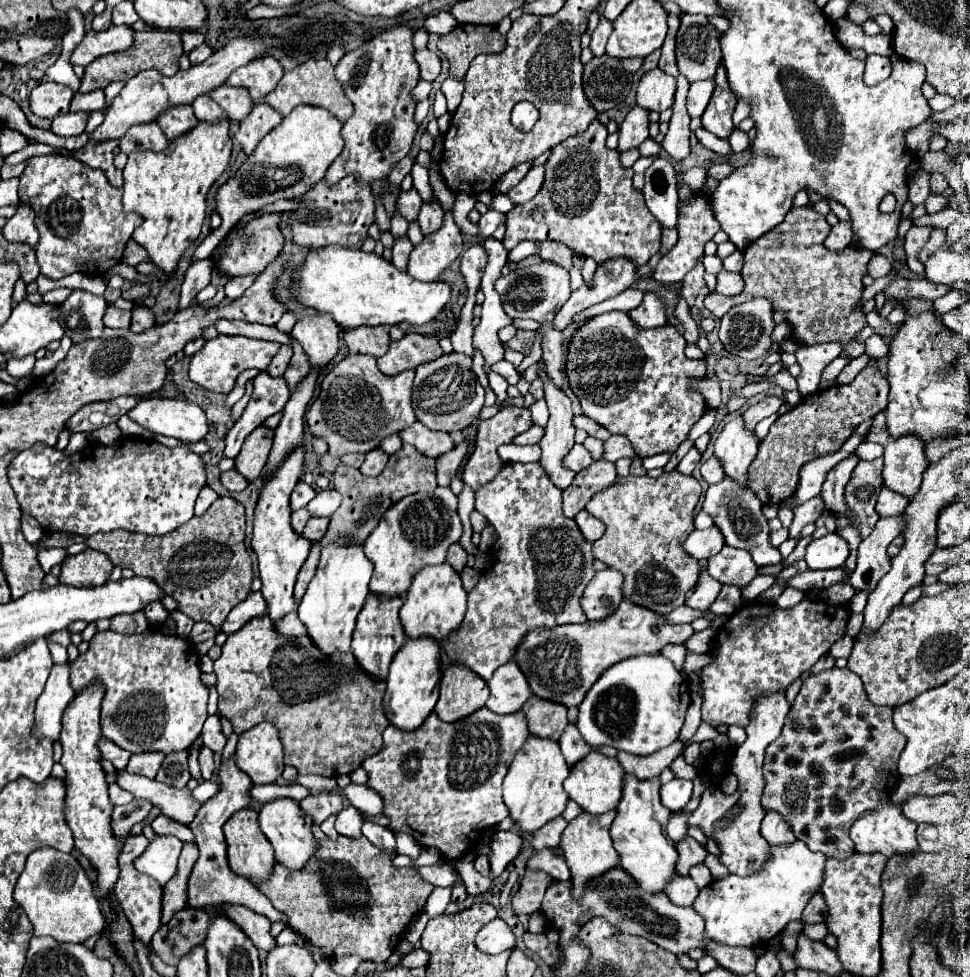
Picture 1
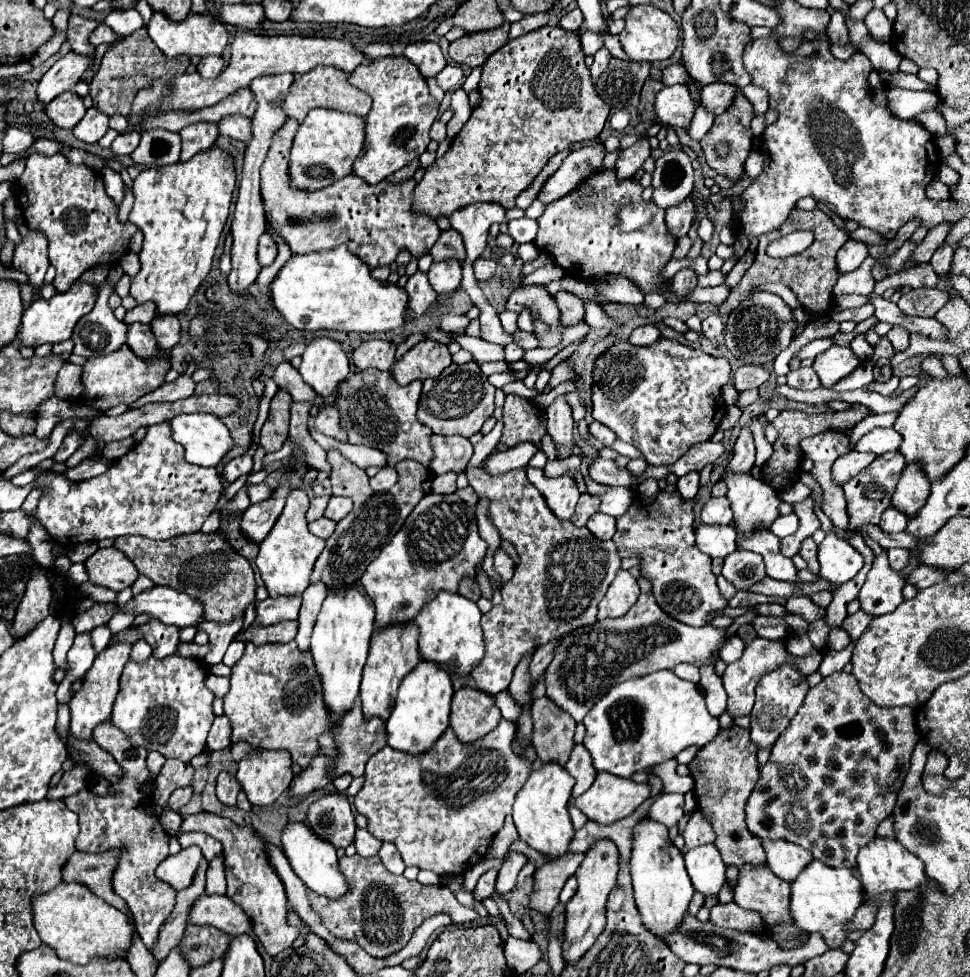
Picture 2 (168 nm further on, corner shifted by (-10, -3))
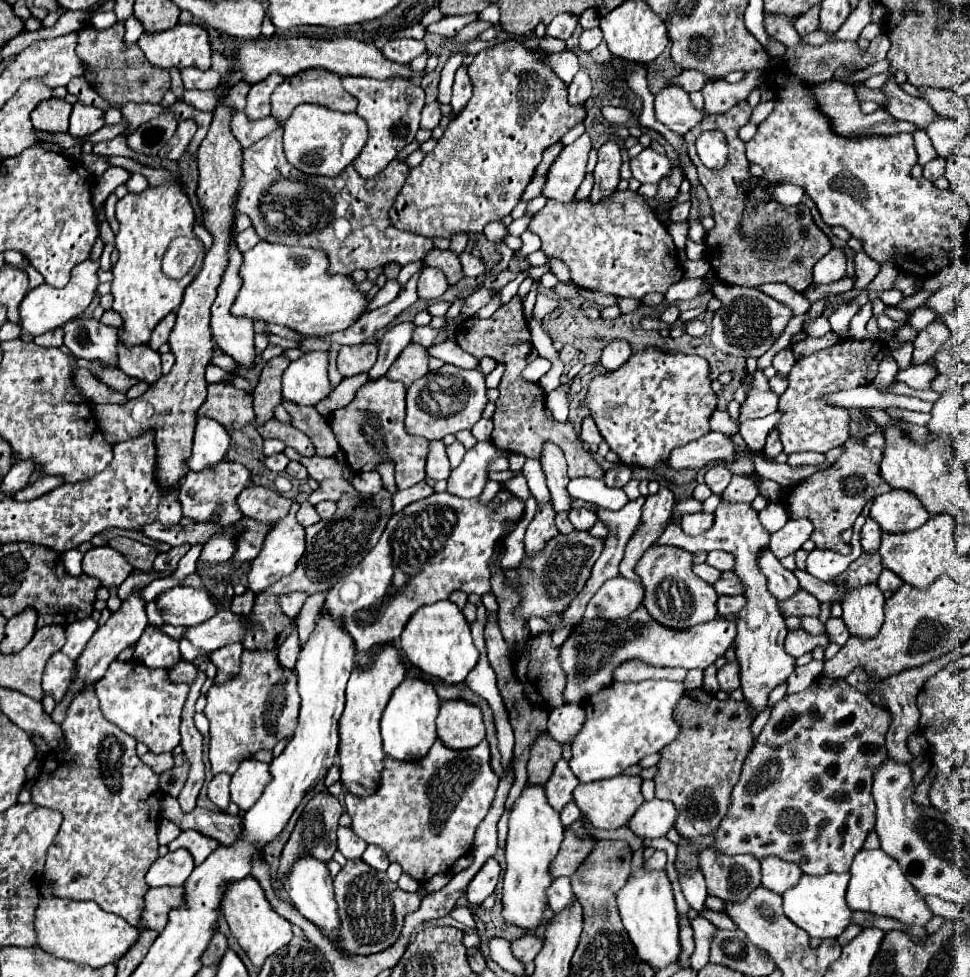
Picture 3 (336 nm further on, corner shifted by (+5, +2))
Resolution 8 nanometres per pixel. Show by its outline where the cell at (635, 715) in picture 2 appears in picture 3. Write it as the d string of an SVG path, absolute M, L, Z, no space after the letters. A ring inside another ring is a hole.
M641 681L641 683L611 683L595 697L591 695L585 709L587 721L573 741L571 771L581 783L601 781L621 775L627 767L639 763L645 755L659 753L669 745L679 725L673 719L673 709L685 693L683 683L677 681Z

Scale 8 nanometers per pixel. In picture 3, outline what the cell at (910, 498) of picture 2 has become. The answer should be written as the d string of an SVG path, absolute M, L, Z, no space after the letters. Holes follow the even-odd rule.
M889 491L887 495L875 497L869 515L881 525L883 533L913 531L929 519L917 497L905 491Z

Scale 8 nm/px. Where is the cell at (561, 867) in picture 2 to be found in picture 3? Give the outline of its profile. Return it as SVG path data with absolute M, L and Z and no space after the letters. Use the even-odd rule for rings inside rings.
M571 827L565 829L565 839L561 843L559 855L551 863L551 875L553 879L563 877L563 875L573 875L577 867L587 859L587 855L593 851L595 839L591 837L581 837L571 831Z

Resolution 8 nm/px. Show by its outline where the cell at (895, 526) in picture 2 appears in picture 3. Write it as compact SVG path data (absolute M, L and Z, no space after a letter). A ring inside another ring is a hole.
M867 517L863 529L861 529L861 549L863 553L875 553L879 549L879 541L881 541L881 527Z

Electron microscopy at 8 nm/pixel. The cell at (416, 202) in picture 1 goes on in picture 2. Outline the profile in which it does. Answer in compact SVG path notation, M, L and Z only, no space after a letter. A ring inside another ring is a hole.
M286 118L280 132L276 132L276 136L272 138L268 156L260 168L266 216L280 230L282 238L288 242L292 252L308 254L346 244L348 250L356 254L362 262L366 262L370 268L394 262L396 254L402 248L408 248L414 256L430 252L432 244L440 236L440 228L430 216L412 210L412 196L416 186L412 178L400 184L368 184L356 174L348 174L332 186L326 186L324 190L316 192L300 192L290 188L288 152L296 130L298 122Z

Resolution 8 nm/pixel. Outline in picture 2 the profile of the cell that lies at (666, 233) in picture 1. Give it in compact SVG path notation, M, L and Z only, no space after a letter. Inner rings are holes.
M684 200L680 206L674 206L674 208L668 208L666 212L666 226L668 226L668 232L674 236L674 238L684 238L688 228L690 228L690 222L694 218L694 204L692 200Z

